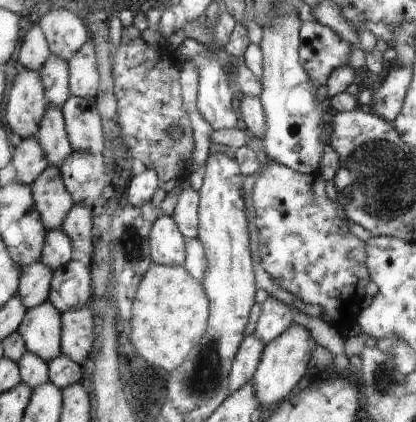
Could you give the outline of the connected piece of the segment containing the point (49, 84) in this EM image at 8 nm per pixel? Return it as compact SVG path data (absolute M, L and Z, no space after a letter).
M50 54L47 62L38 70L44 81L45 96L49 99L48 108L62 108L72 95L69 84L68 62Z

